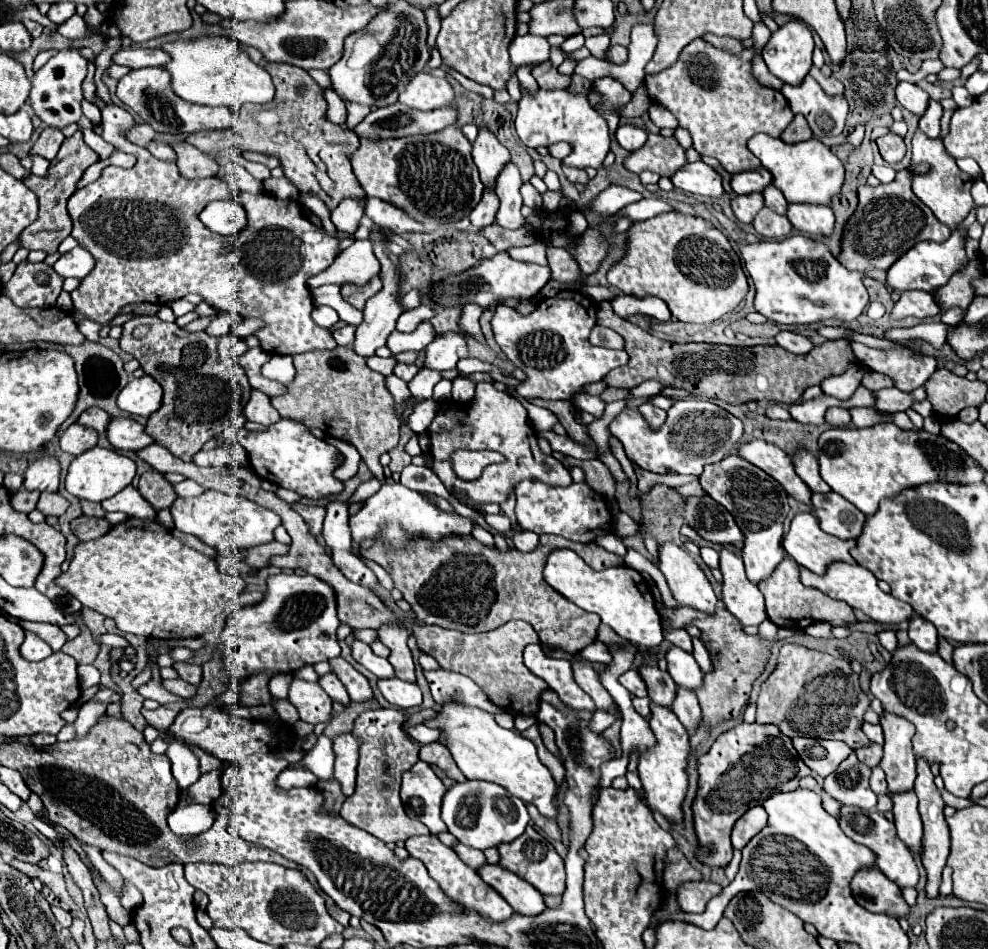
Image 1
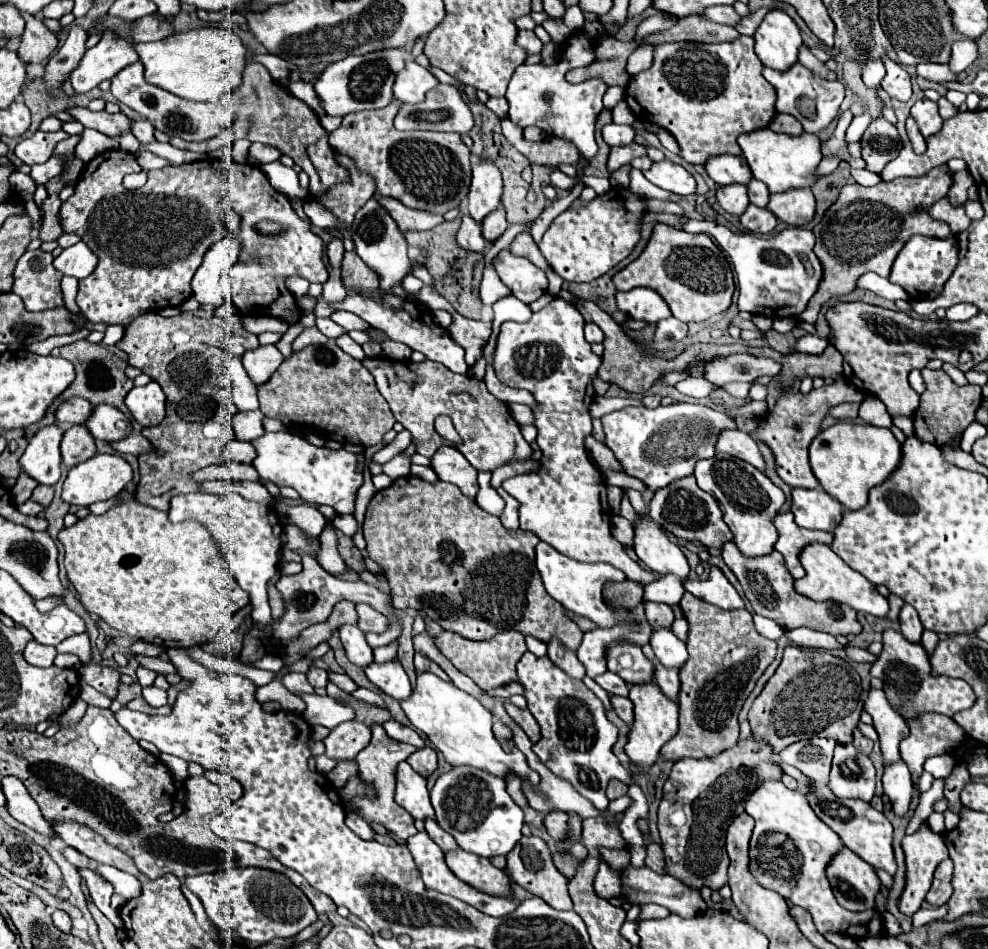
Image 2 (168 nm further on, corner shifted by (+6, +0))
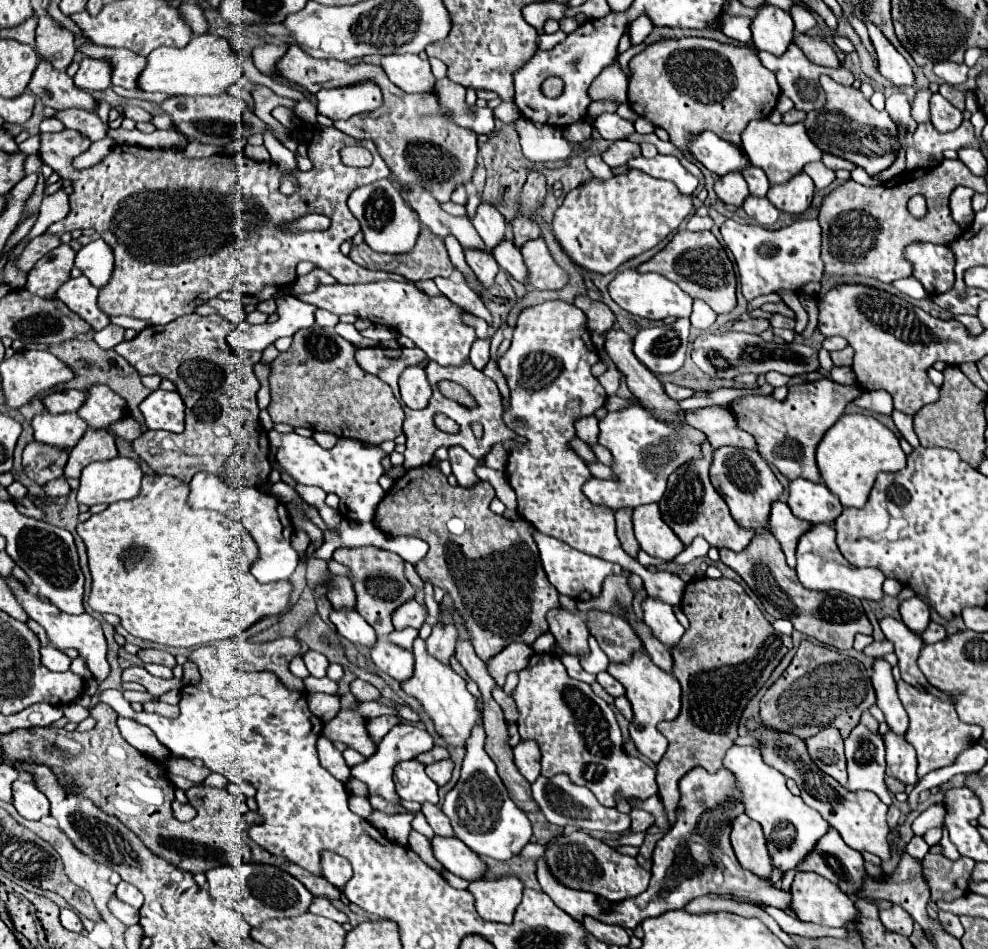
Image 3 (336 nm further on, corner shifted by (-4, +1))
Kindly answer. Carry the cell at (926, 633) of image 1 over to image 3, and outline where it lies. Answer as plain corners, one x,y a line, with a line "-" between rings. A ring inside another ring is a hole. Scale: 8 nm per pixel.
918,596
914,598
908,598
900,604
900,616
902,616
902,622
916,634
924,632
930,624
930,608
924,600
920,600

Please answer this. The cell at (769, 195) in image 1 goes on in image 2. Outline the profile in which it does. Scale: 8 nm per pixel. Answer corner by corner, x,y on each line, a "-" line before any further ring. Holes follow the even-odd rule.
752,179
752,181
748,183
748,197
750,197
750,203
752,203
752,205
756,205
756,207
766,207
768,201
770,201
770,191
768,191
768,187
766,187
762,181

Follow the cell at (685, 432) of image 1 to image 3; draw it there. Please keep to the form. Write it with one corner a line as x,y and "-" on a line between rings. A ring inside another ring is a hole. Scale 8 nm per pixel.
634,404
618,412
608,412
598,422
598,426
600,426
598,442
610,450
614,458
612,472
616,478
614,480
590,478
584,484
584,494
592,504
606,506
612,512
618,512
620,508
636,508
640,504
658,502
666,490
668,476
684,462
700,458
702,454
700,444
702,440
706,440
706,436
700,430
688,424
672,428
670,424
652,418
650,412

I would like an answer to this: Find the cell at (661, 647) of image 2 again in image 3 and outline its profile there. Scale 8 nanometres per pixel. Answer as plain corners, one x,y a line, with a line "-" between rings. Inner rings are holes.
646,596
642,600
642,612
644,622
652,628
652,632
658,636
660,642
664,642
666,646
678,644
678,640
684,634
684,626
676,620
670,604
664,604
660,598

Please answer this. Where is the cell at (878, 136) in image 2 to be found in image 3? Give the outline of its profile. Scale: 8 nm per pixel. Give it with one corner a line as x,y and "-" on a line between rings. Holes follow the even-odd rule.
822,76
820,84
826,92
826,104
818,112
808,112
804,120
806,132
812,138
812,142
816,142
816,146
822,152
844,158
860,166
868,174
886,170
894,162
896,152
900,148
898,130
888,112
878,112
876,108
872,108
872,104
864,98
864,94
858,88
836,84
830,76

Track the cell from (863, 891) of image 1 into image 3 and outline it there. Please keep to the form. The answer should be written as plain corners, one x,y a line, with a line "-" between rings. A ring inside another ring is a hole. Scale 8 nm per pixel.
828,828
828,832
816,842
816,848
812,848
794,870
783,876
781,885
785,887
786,882
788,888
795,874
801,871
816,872
828,878
850,896
860,890
866,876
862,854
848,848
834,828

